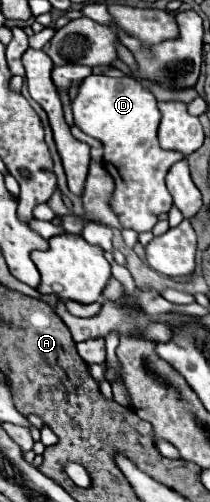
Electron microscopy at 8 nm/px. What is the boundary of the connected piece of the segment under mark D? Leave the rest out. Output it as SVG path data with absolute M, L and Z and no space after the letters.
M89 75L73 99L75 125L85 129L87 135L103 143L103 163L115 179L115 191L109 199L111 209L125 229L137 233L151 231L159 215L169 213L173 207L171 193L165 187L165 175L173 163L183 159L183 153L165 151L157 141L157 127L161 113L155 95L133 77L105 77Z

